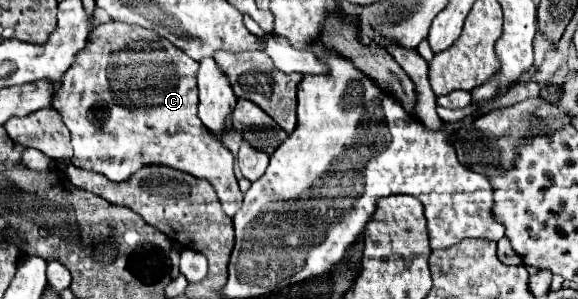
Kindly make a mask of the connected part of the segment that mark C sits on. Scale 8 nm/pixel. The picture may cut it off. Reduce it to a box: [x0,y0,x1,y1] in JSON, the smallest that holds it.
[52,20,242,216]

